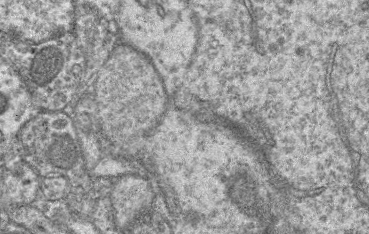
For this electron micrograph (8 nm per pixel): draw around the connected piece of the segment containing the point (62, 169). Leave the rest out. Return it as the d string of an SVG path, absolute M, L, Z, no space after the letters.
M40 111L26 122L18 133L23 147L23 161L29 164L42 178L62 175L67 179L78 179L86 172L75 123L70 111Z

